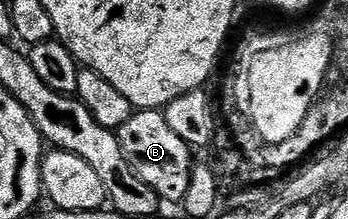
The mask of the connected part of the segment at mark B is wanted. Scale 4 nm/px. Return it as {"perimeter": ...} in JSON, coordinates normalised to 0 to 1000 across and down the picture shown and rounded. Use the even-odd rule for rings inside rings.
{"perimeter":[[[445,498],[385,511],[382,534],[330,603],[365,744],[394,785],[399,817],[411,817],[411,836],[422,836],[422,854],[434,854],[434,872],[445,872],[466,922],[529,922],[560,744],[543,708],[546,662],[526,653],[526,635],[514,635],[514,616],[480,580],[471,511]]]}

